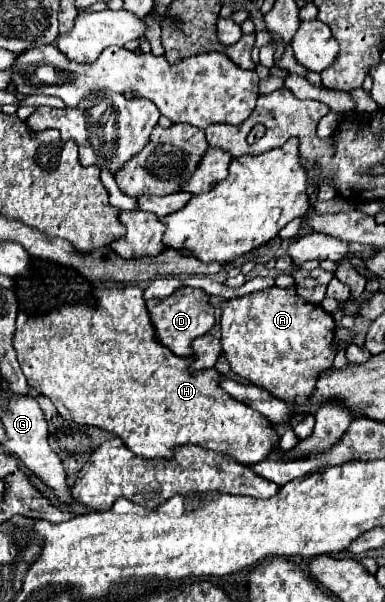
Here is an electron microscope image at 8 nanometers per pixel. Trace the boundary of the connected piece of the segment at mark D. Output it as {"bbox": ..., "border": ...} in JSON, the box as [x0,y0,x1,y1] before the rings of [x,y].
{"bbox":[146,287,216,357],"border":[[[180,287],[174,291],[174,295],[166,299],[150,299],[146,301],[150,319],[154,323],[156,335],[164,347],[168,347],[172,353],[180,357],[190,357],[192,351],[192,341],[200,335],[206,335],[216,319],[214,319],[214,307],[210,305],[210,295],[204,289],[194,289],[194,287]]]}

